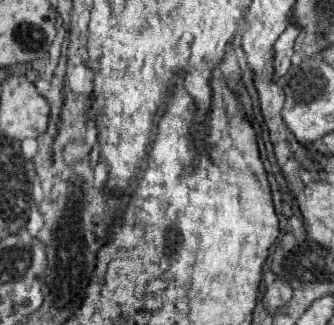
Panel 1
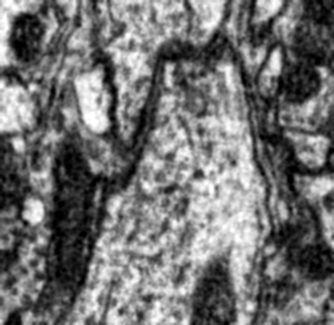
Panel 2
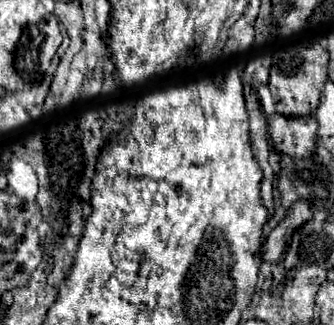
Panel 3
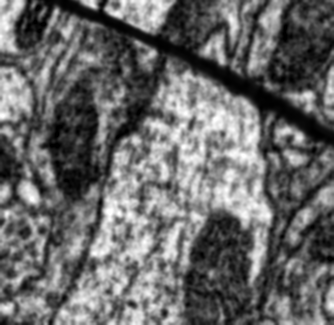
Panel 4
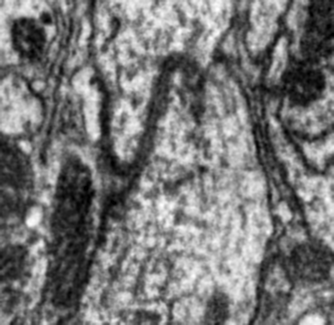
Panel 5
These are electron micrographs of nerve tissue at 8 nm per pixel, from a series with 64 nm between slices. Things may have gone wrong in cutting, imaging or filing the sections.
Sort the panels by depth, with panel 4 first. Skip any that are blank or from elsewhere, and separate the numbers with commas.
4, 3, 2, 5, 1

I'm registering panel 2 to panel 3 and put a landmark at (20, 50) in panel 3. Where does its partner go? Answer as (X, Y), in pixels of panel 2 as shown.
(17, 38)

